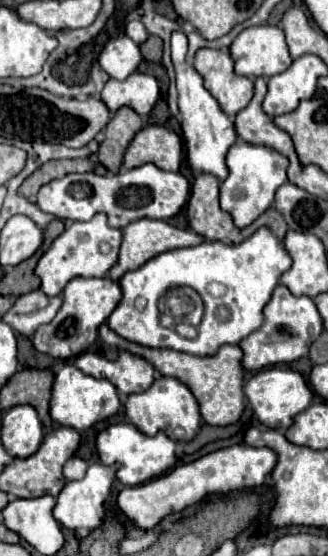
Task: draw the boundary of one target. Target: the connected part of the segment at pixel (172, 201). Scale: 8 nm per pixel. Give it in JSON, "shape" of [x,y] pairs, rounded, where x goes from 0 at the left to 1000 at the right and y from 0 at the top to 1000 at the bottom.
{"shape":[[[430,297],[345,318],[290,311],[216,311],[192,322],[168,322],[131,333],[113,347],[113,369],[137,383],[223,397],[271,397],[284,387],[320,383],[332,390],[332,405],[357,412],[375,412],[430,390],[515,394],[552,379],[570,358],[576,326],[552,311],[497,308],[479,297]]]}

